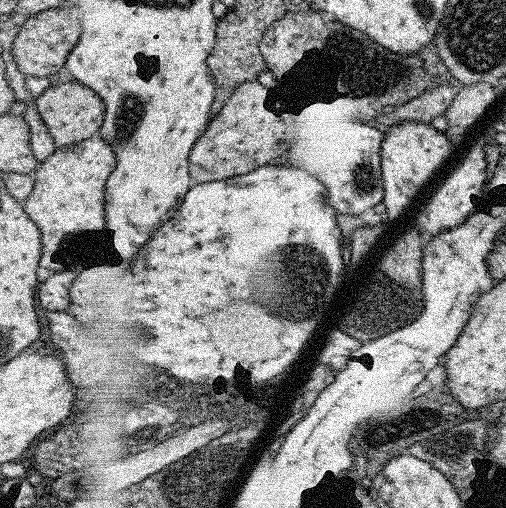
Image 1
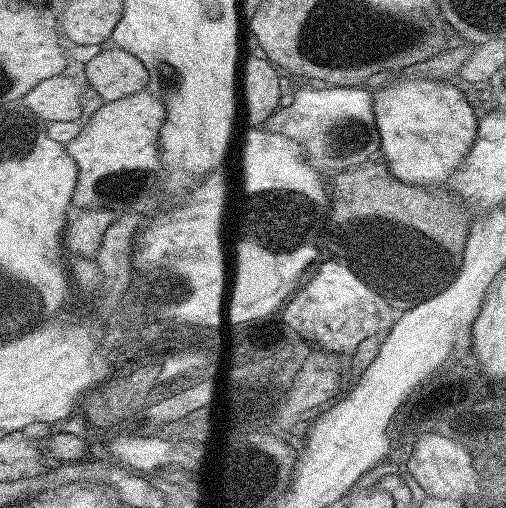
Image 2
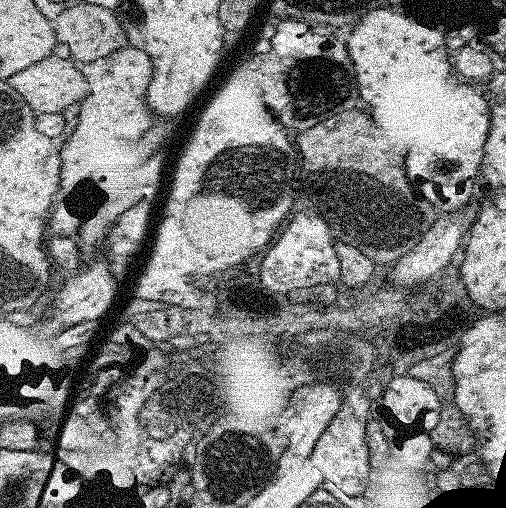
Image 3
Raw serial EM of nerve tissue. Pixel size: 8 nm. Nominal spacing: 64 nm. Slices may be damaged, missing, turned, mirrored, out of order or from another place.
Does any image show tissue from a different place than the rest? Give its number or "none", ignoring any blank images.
none

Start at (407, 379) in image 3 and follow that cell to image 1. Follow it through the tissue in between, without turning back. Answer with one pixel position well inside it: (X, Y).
(415, 489)

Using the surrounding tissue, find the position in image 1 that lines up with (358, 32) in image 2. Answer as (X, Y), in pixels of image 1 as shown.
(367, 64)

